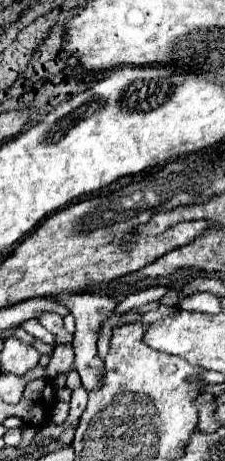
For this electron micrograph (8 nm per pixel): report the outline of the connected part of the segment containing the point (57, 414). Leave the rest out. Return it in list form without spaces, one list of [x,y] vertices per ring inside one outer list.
[[[57,402],[52,411],[52,418],[50,420],[56,424],[61,425],[69,414],[70,405],[66,402]]]

